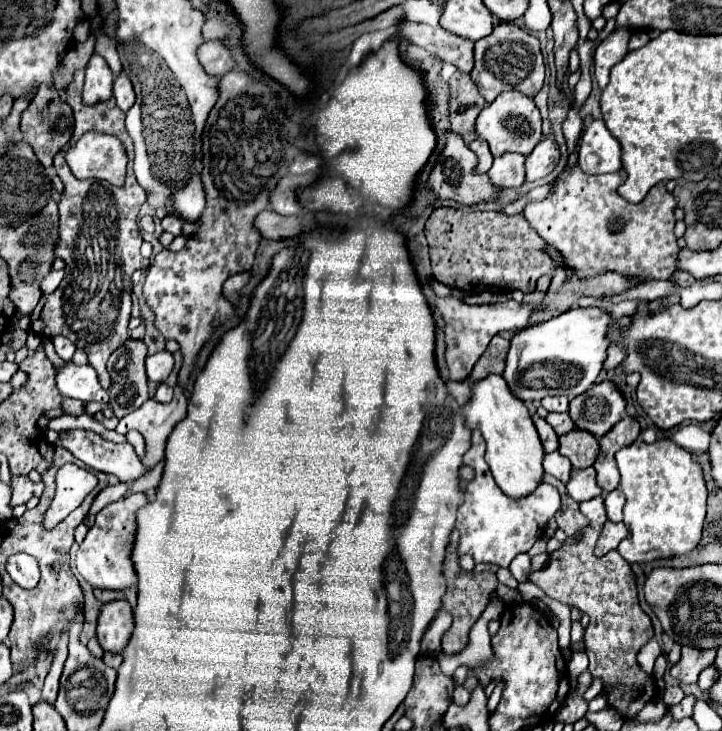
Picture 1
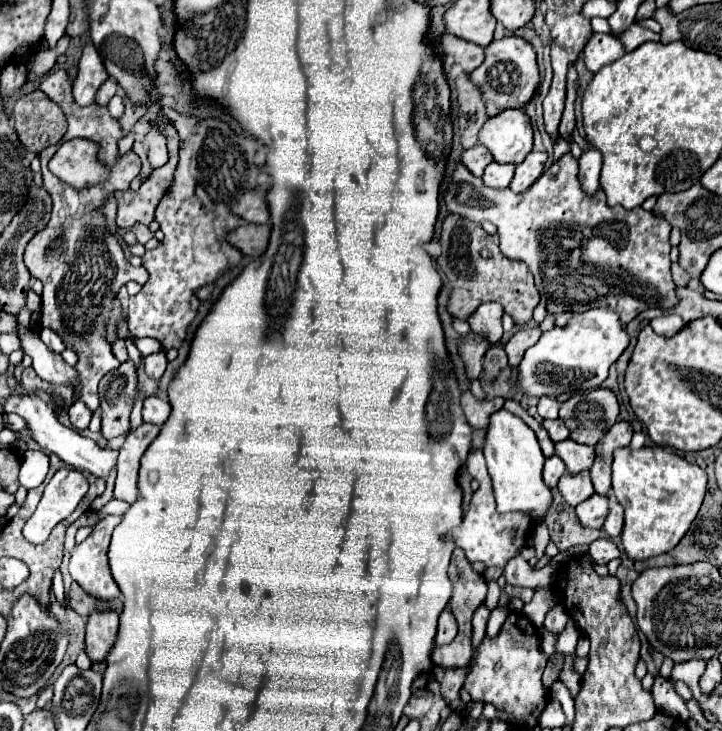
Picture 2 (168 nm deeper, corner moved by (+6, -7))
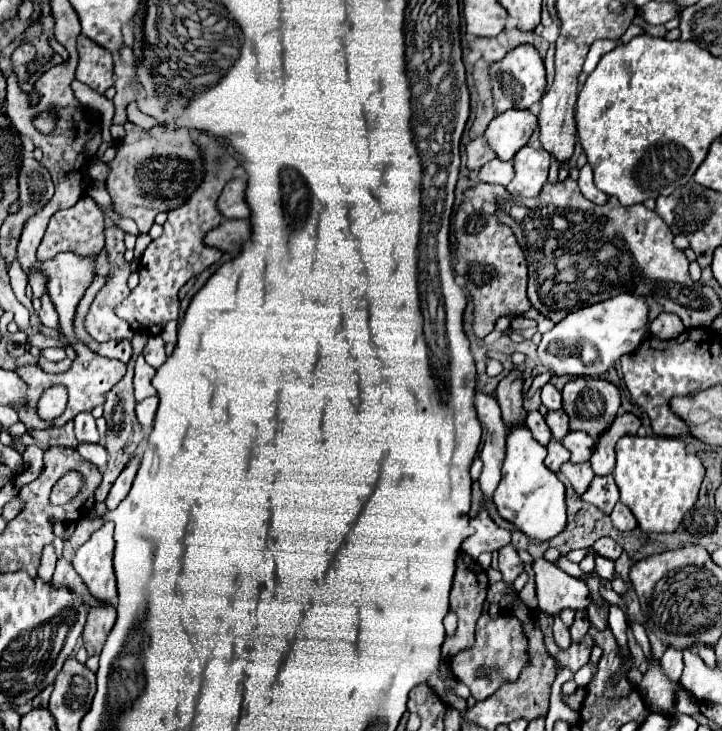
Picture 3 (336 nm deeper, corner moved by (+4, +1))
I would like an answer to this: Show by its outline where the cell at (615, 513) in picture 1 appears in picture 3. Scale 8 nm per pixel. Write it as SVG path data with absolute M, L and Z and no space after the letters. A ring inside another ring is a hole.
M618 502L618 504L614 506L610 518L612 518L614 528L618 528L618 530L632 530L632 528L636 528L634 514L632 514L630 508L628 508L626 504L622 504L622 502Z

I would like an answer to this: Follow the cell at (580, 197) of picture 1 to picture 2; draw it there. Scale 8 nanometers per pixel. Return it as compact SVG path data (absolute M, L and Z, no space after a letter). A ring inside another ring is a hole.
M566 154L560 162L552 164L524 194L514 194L510 188L506 190L486 188L482 180L472 176L464 164L456 164L446 196L446 204L452 212L472 222L490 220L498 228L500 250L508 258L520 258L528 264L548 314L562 314L562 312L578 314L588 308L612 308L620 314L622 324L628 324L632 318L636 318L640 312L648 308L670 310L678 304L676 284L672 282L670 276L670 240L668 240L670 224L662 218L652 216L652 212L646 212L642 208L634 208L634 210L626 210L620 206L610 208L606 204L606 196L602 190L598 190L596 196L588 196L580 188L578 162L572 158L572 154ZM464 184L470 184L480 196L486 198L488 204L460 202L458 198L460 186Z

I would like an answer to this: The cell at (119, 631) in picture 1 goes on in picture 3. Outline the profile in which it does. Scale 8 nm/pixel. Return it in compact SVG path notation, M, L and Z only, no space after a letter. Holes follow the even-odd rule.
M98 606L88 610L88 620L82 632L84 648L90 656L100 654L102 646L110 634L110 628L116 624L116 608L114 606Z

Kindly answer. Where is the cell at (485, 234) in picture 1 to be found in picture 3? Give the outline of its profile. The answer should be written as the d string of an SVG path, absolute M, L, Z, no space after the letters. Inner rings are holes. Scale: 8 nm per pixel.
M462 202L458 206L458 212L452 222L452 230L454 230L454 242L456 242L454 270L466 280L466 290L470 292L474 302L474 322L472 322L474 334L478 338L484 338L486 334L490 334L498 316L511 318L512 330L536 327L536 320L528 320L520 316L528 312L532 304L526 296L528 268L526 268L524 252L518 246L512 230L500 224L496 216L486 216L484 212L476 210L470 202ZM488 268L492 272L490 282L488 282Z

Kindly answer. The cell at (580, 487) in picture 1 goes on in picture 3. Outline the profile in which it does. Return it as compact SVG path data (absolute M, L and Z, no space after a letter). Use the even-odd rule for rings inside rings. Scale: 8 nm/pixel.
M566 462L566 464L562 464L560 472L570 480L572 488L576 490L578 496L582 496L582 494L588 490L588 486L590 486L590 482L592 482L592 478L594 478L594 472L592 472L592 468L590 468L590 462L584 462L584 464Z

